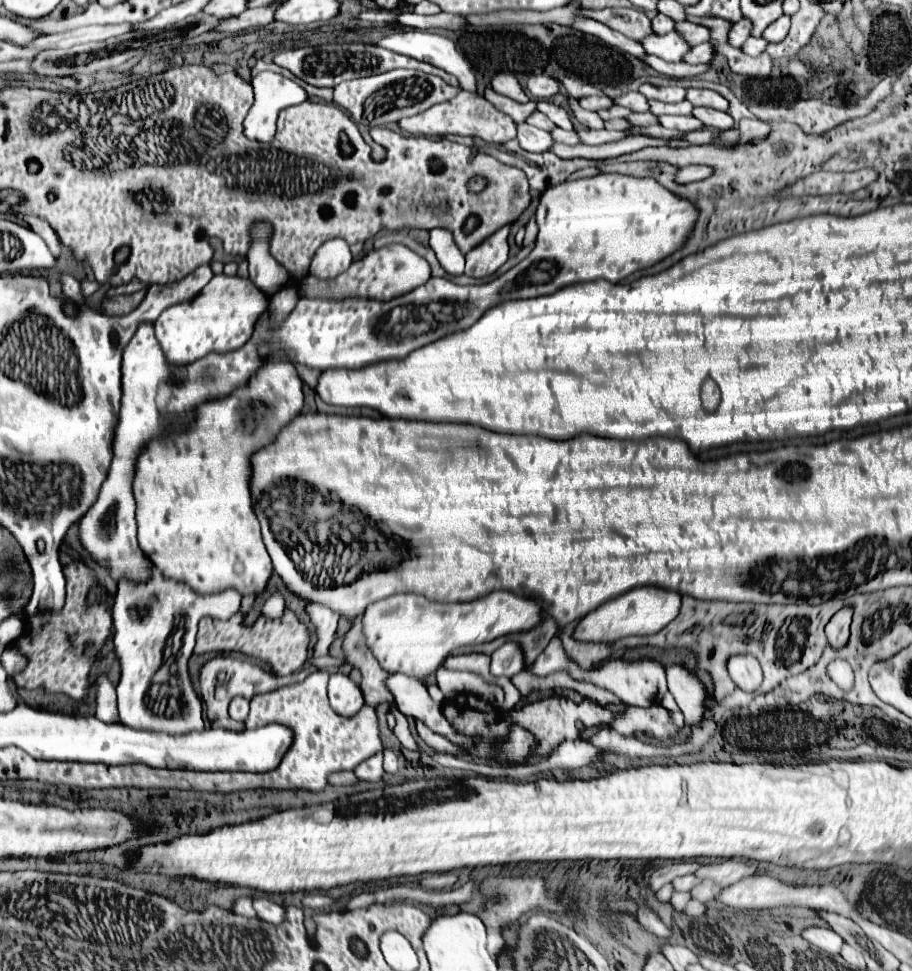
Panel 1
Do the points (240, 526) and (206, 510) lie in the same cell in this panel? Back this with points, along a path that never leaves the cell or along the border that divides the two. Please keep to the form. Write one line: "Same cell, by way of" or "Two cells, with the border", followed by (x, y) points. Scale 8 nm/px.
Same cell, by way of (223, 522)

